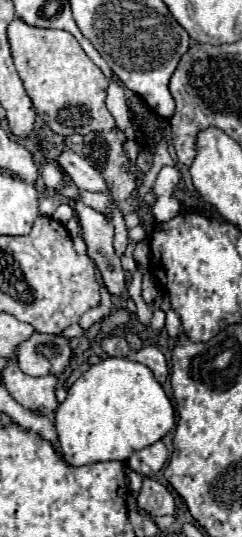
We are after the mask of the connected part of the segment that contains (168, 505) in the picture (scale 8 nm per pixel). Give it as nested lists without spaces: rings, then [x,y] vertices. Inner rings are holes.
[[[144,478],[142,488],[138,492],[138,506],[150,516],[174,514],[174,498],[166,486],[156,482],[154,478]]]

